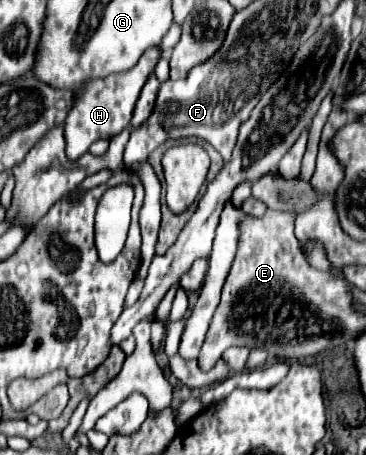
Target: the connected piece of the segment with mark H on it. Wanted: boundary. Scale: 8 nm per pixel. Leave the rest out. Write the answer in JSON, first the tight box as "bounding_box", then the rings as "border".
{"bounding_box":[64,47,160,159],"border":[[[152,47],[148,49],[138,65],[134,65],[134,69],[130,69],[130,73],[118,73],[118,77],[104,77],[104,79],[90,79],[84,83],[84,93],[78,97],[76,105],[72,107],[72,111],[66,117],[66,125],[64,125],[64,139],[66,141],[66,155],[74,155],[74,159],[82,157],[88,147],[102,139],[102,137],[114,137],[118,135],[132,117],[134,111],[134,103],[140,95],[142,85],[146,83],[148,75],[152,73],[152,69],[156,67],[160,59],[160,49]]]}

